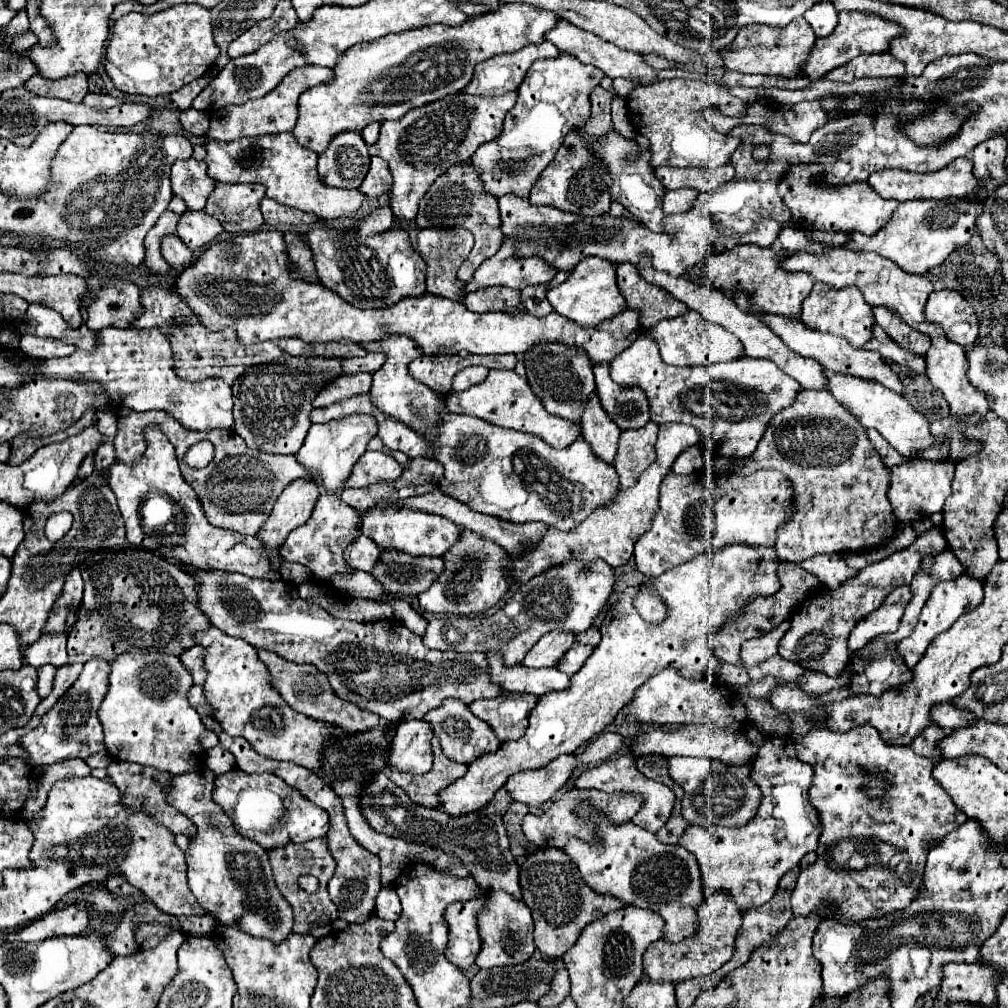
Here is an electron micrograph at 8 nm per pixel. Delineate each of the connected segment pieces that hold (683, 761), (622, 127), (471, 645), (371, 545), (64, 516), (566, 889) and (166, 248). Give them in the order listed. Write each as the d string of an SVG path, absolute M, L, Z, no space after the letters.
M670 757L668 771L674 783L684 789L682 817L690 825L720 825L720 827L742 827L758 811L760 787L750 779L750 767L730 767L720 761L700 759L700 757Z
M614 99L612 101L612 123L614 123L614 129L622 137L628 137L628 139L634 139L636 137L636 127L630 123L626 101L624 99Z
M570 561L560 567L550 567L542 575L536 575L528 583L522 583L516 595L494 615L486 617L444 617L444 619L434 619L428 623L428 629L424 633L424 645L430 649L440 649L440 651L496 651L502 653L504 663L508 667L520 663L524 655L532 649L532 645L550 631L572 631L572 633L582 633L588 627L592 627L594 617L600 613L600 609L606 605L610 593L614 587L614 571L608 567L604 561L596 561L590 565L584 565L582 561Z
M358 537L348 549L346 549L346 561L350 563L352 569L360 569L370 573L370 567L374 567L374 563L378 561L378 545L374 541L370 541L368 537Z
M54 513L46 521L46 537L54 543L60 541L72 527L72 515L70 513Z
M538 849L528 855L528 859L520 865L520 887L526 905L532 911L536 929L534 929L534 943L542 957L558 959L562 957L576 941L584 925L604 917L610 911L626 907L620 899L612 895L598 895L592 891L584 879L576 863L562 851L562 849Z
M166 235L166 239L162 239L162 255L170 265L174 265L178 269L182 269L194 261L192 251L180 241L178 235Z

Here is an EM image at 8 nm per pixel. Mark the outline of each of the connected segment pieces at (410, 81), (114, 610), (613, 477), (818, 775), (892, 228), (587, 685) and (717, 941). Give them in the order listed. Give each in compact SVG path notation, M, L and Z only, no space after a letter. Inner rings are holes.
M506 3L458 27L430 25L386 35L374 43L358 43L338 57L330 83L320 83L300 95L294 139L298 139L298 145L322 153L340 131L362 131L372 121L400 119L414 107L462 91L470 83L474 67L484 59L518 51L530 43L542 43L544 33L554 25L556 15L552 11Z
M138 547L120 549L120 551L116 551L116 555L110 561L102 561L102 563L96 563L96 565L84 569L82 579L84 579L86 615L80 617L76 627L68 633L68 663L56 671L52 693L40 701L30 723L26 725L26 731L34 729L40 723L42 715L62 697L62 693L66 693L68 687L72 687L72 683L78 679L84 663L90 661L92 657L114 661L122 653L154 653L154 651L178 657L182 651L194 647L194 639L192 639L194 631L202 631L202 629L210 627L206 615L202 615L202 611L198 611L200 607L198 607L198 599L196 599L194 577L188 575L186 571L182 571L176 563L156 557L154 553L150 553L146 549L138 549Z
M370 393L342 399L336 405L332 403L330 407L314 409L310 413L310 419L312 423L326 423L350 413L368 413L376 417L380 429L378 437L388 449L402 451L410 459L432 457L440 461L444 465L440 491L462 499L462 503L470 503L470 507L478 513L492 515L504 521L540 521L562 531L572 531L572 527L578 527L578 523L582 523L582 519L586 519L590 511L594 511L594 507L612 503L614 495L620 489L614 465L606 467L606 463L594 459L594 451L586 447L586 441L582 437L578 437L566 449L554 449L534 435L514 429L502 429L492 423L484 423L478 417L454 415L442 409L442 423L438 425L438 431L434 431L434 435L426 439L426 435L410 431L406 423L398 423L398 419L382 415L382 411L378 411L370 403ZM538 483L546 487L546 493L540 493L536 489Z
M868 725L854 727L846 733L810 731L806 739L794 743L794 747L798 759L814 769L808 795L812 807L818 811L822 831L816 849L818 859L800 871L798 883L792 891L792 913L810 915L818 911L818 915L824 915L824 911L840 911L844 923L862 923L866 919L906 909L922 889L922 873L930 845L938 843L968 819L934 781L934 761L916 755L910 747L892 747L884 743L880 733ZM866 779L882 779L888 783L888 789L884 789L880 797L870 797L864 791Z
M914 199L898 205L898 211L892 215L892 219L882 227L876 235L850 235L850 241L846 247L852 251L874 251L890 261L894 261L898 267L910 273L926 273L932 267L942 265L942 261L958 247L968 243L968 239L974 235L974 221L978 213L982 211L980 199L968 201L968 199L952 199L952 201L924 201Z
M728 545L714 555L698 555L694 561L674 567L654 579L654 589L668 605L668 619L656 627L640 619L632 605L636 589L628 587L602 621L602 641L572 677L570 687L540 697L530 713L526 735L518 741L504 741L496 753L482 755L468 765L468 773L462 779L456 779L454 785L438 793L440 809L450 815L478 811L494 799L494 793L510 775L542 769L552 759L574 753L580 745L614 723L620 709L634 697L634 691L664 669L676 669L686 679L704 679L708 671L718 667L718 657L708 643L712 633L730 623L754 597L774 595L780 587L776 569L778 555L774 549Z
M714 895L704 899L704 903L698 909L700 927L698 933L690 939L684 939L680 943L668 943L668 941L656 941L652 943L644 953L644 975L654 981L686 981L702 975L710 975L712 971L720 969L726 961L730 961L734 953L734 939L742 925L742 913L738 907L726 899L726 895Z

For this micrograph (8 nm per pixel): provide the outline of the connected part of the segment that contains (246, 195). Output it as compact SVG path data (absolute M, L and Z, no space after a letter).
M218 183L212 191L206 213L216 217L228 233L254 233L264 225L260 201L266 197L262 185Z

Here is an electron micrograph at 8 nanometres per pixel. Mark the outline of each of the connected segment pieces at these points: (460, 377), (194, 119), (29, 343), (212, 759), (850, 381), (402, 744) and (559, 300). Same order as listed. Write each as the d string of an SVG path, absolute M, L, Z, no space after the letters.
M466 367L460 373L456 373L452 389L454 391L464 391L464 389L476 385L476 383L482 383L486 379L486 375L488 375L486 367Z
M186 109L180 113L180 125L184 131L188 131L190 135L196 137L204 137L208 133L210 127L210 117L204 111L196 111L196 109Z
M22 335L20 349L36 359L52 359L52 357L68 357L76 351L74 345L66 345L58 339L40 339L32 335Z
M218 745L218 747L206 751L204 763L206 763L206 767L210 771L214 771L216 775L220 775L220 773L228 773L230 769L234 769L236 759L234 759L234 755L230 755L230 751L226 751L224 747Z
M824 371L826 375L826 391L846 407L866 429L876 429L896 451L902 455L911 455L931 446L934 439L930 433L929 422L922 413L918 413L902 395L874 383L870 379L858 379L854 375L842 375Z
M422 719L406 721L396 727L396 735L390 743L390 769L424 775L432 767L432 751L430 751L432 727Z
M586 257L578 263L572 275L558 287L548 291L548 301L556 313L576 321L582 327L596 327L604 319L610 319L624 311L624 297L616 285L616 265L602 261L600 257Z

